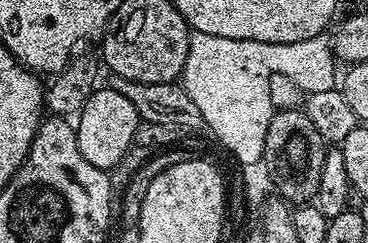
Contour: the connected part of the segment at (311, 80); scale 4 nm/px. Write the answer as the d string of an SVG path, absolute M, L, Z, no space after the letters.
M192 31L189 43L189 53L181 76L181 86L189 93L189 97L196 102L197 109L201 110L204 124L210 127L214 138L218 142L225 142L234 153L239 153L243 163L255 163L262 160L265 137L269 121L274 115L274 107L270 100L269 81L276 74L292 78L304 94L321 93L336 89L339 83L337 73L337 59L333 50L327 46L333 39L325 39L325 32L317 37L306 38L297 42L257 42L245 41L227 37L213 37L211 33Z

